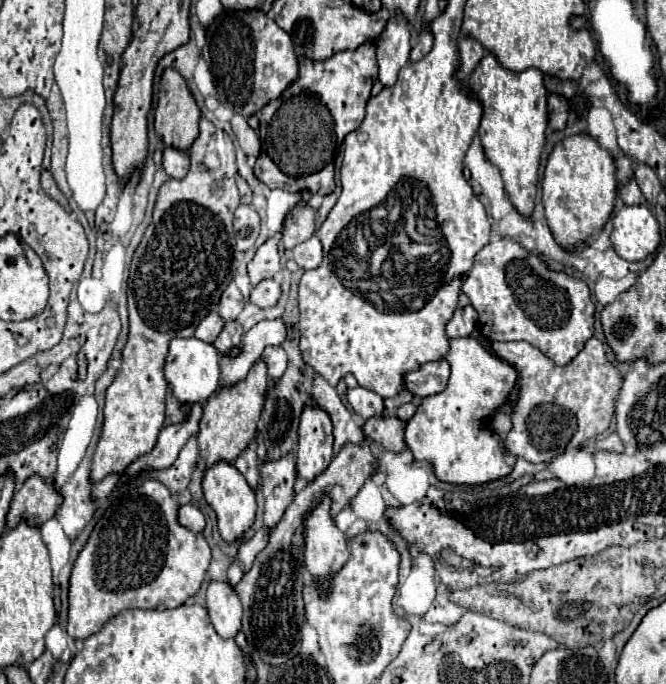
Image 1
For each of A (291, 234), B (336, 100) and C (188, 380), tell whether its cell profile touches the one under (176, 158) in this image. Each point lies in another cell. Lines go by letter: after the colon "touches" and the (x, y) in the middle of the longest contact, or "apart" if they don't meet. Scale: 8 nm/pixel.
A: apart
B: apart
C: apart

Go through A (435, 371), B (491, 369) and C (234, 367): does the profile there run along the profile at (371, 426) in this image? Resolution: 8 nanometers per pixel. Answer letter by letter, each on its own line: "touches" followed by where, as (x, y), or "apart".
A: apart
B: touches (404, 437)
C: apart

